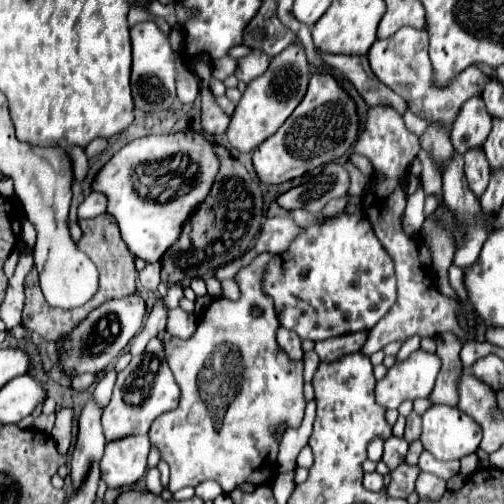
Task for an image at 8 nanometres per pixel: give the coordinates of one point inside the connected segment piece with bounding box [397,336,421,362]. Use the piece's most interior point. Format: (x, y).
(410, 345)

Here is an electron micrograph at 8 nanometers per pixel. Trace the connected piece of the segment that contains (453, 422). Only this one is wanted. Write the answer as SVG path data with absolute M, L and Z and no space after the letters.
M431 406L423 414L421 442L437 460L459 460L479 448L481 426L453 406Z

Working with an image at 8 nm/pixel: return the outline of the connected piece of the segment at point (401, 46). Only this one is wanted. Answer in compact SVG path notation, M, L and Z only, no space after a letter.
M401 28L393 36L385 40L375 40L371 46L369 54L369 64L373 74L387 84L391 90L395 90L399 96L405 98L409 104L409 110L413 110L417 116L425 120L441 120L445 124L453 124L461 104L469 100L471 96L477 96L483 92L483 86L487 84L487 76L477 68L469 66L463 72L457 74L455 80L447 86L435 86L433 72L431 72L431 62L427 56L427 32L425 30L415 30L415 28Z

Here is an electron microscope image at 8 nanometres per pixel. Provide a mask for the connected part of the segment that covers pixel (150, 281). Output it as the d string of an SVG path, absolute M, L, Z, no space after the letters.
M147 264L147 266L139 272L139 280L141 280L141 284L143 284L147 290L155 290L155 288L159 286L159 282L161 282L159 270L161 270L159 264Z

